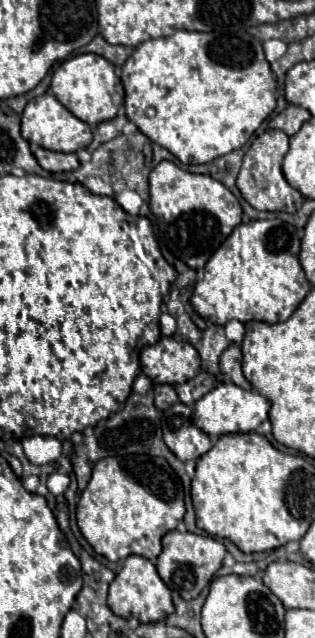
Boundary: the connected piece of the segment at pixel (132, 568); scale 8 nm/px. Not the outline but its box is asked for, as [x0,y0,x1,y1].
[108,556,174,622]

